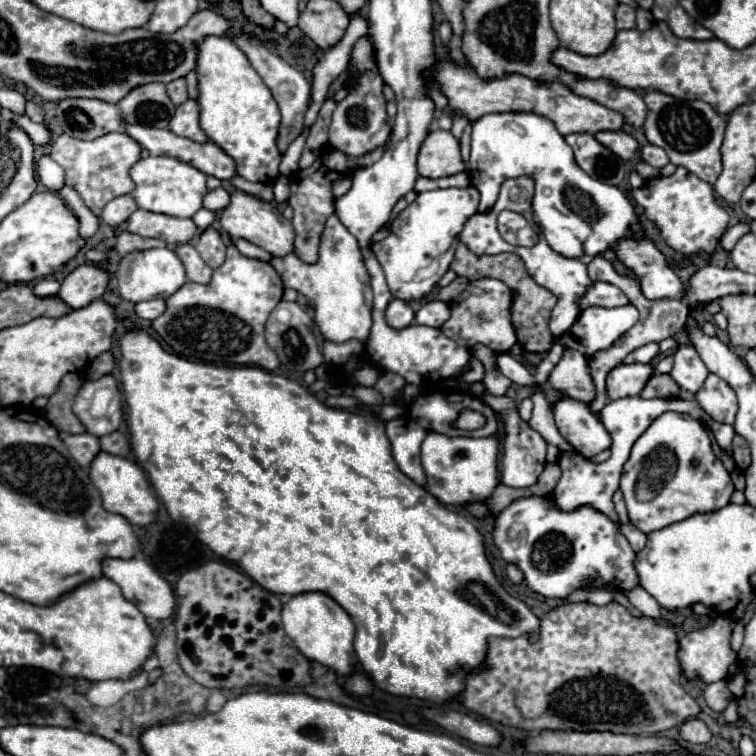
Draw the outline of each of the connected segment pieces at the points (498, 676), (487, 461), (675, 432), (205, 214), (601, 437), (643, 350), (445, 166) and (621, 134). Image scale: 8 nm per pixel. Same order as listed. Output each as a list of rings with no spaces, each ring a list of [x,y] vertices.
[[[589,601],[583,603],[571,603],[571,605],[559,605],[551,609],[549,613],[543,615],[541,625],[539,625],[539,637],[537,641],[531,641],[527,635],[507,639],[507,637],[491,637],[489,639],[489,649],[483,665],[469,673],[465,677],[465,689],[457,695],[457,701],[465,705],[469,711],[475,711],[491,721],[517,727],[521,731],[611,731],[611,733],[625,733],[625,735],[655,735],[659,731],[667,731],[671,727],[683,725],[687,719],[693,719],[701,713],[697,701],[683,689],[681,685],[681,663],[679,663],[679,639],[677,631],[673,629],[671,623],[667,621],[657,621],[653,617],[633,617],[631,611],[619,603],[609,603],[609,605],[593,605]]]
[[[429,431],[421,443],[421,465],[427,475],[427,491],[443,505],[465,507],[467,503],[485,501],[497,487],[499,437],[445,437]]]
[[[663,413],[659,415],[651,427],[635,441],[631,449],[631,457],[623,467],[621,487],[625,495],[629,521],[641,529],[643,533],[659,531],[671,523],[683,521],[695,513],[709,513],[715,509],[721,509],[729,503],[735,487],[729,477],[729,471],[723,467],[723,463],[715,457],[711,437],[703,429],[703,425],[685,413]]]
[[[199,209],[195,215],[193,215],[193,221],[195,221],[195,225],[199,227],[199,229],[207,229],[207,227],[211,227],[211,223],[215,221],[215,211],[209,211],[209,209]]]
[[[561,397],[551,405],[551,411],[561,437],[581,455],[593,457],[611,447],[611,435],[587,403],[573,397]]]
[[[649,343],[649,345],[643,345],[639,349],[629,353],[624,359],[624,363],[651,363],[655,357],[659,355],[659,345],[657,343]]]
[[[435,129],[427,135],[417,157],[417,169],[419,175],[429,179],[449,177],[467,169],[459,153],[459,141],[451,131]]]
[[[599,131],[599,133],[595,133],[595,139],[603,147],[613,151],[617,157],[621,157],[623,161],[635,159],[639,155],[637,141],[631,135],[627,135],[625,131]]]

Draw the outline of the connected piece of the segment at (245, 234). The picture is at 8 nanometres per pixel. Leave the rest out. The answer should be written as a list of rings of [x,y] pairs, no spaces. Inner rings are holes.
[[[243,191],[231,193],[231,203],[227,209],[221,211],[219,217],[221,227],[233,237],[233,239],[247,239],[261,249],[269,251],[273,257],[285,257],[293,253],[293,241],[295,241],[295,229],[289,219],[285,219],[281,213],[273,211],[271,203],[265,203],[253,195],[247,195]]]

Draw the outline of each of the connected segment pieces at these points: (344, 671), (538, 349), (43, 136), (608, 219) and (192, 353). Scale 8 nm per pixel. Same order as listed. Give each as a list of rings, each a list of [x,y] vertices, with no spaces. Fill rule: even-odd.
[[[319,591],[293,595],[283,603],[281,619],[283,619],[285,633],[295,641],[295,645],[307,659],[319,661],[321,665],[327,665],[339,675],[349,675],[353,671],[355,661],[357,661],[355,651],[353,651],[355,627],[347,611],[335,599]]]
[[[463,243],[457,245],[455,249],[455,261],[451,263],[451,269],[457,275],[463,275],[467,279],[479,279],[479,277],[495,277],[501,279],[507,287],[513,291],[513,303],[511,303],[511,323],[517,331],[519,345],[527,353],[547,353],[553,343],[553,333],[549,331],[549,317],[551,309],[557,303],[557,297],[537,285],[531,275],[527,273],[523,259],[517,253],[499,253],[499,255],[475,255],[471,253]]]
[[[7,109],[1,111],[1,117],[3,117],[3,119],[9,119],[9,121],[17,121],[17,125],[31,137],[31,141],[33,141],[35,145],[45,147],[45,145],[51,143],[53,133],[51,133],[51,129],[49,129],[47,125],[37,125],[37,123],[33,123],[27,115],[15,115],[15,113],[7,111]]]
[[[489,113],[473,123],[471,133],[471,159],[469,159],[469,177],[471,185],[475,185],[481,193],[479,213],[485,213],[493,207],[499,195],[499,187],[509,177],[529,175],[535,179],[535,197],[533,197],[533,221],[541,227],[547,243],[565,257],[581,257],[581,251],[587,255],[601,255],[619,241],[641,239],[643,233],[635,233],[631,227],[639,223],[639,215],[633,203],[625,197],[617,187],[605,185],[589,177],[583,169],[579,169],[573,149],[567,145],[563,135],[557,131],[555,123],[543,115],[535,113]]]
[[[235,245],[227,249],[225,263],[213,271],[207,285],[187,281],[167,299],[167,309],[153,321],[157,333],[173,351],[191,361],[217,365],[259,365],[267,371],[279,367],[275,351],[265,341],[265,321],[283,295],[281,277],[259,259],[249,259]]]

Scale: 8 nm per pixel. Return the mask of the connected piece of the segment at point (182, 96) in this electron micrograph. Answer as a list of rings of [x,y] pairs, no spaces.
[[[175,79],[167,85],[167,93],[175,105],[181,105],[187,101],[187,85],[185,79]]]

